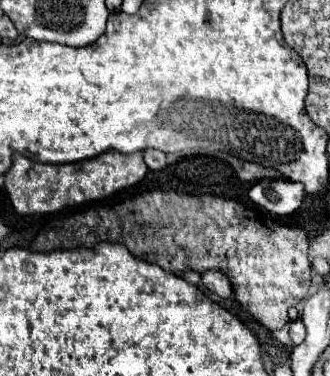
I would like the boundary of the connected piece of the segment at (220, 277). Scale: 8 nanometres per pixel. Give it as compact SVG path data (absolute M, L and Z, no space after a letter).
M205 271L203 273L203 285L219 297L231 297L233 295L231 281L227 279L227 275L223 275L223 271Z

